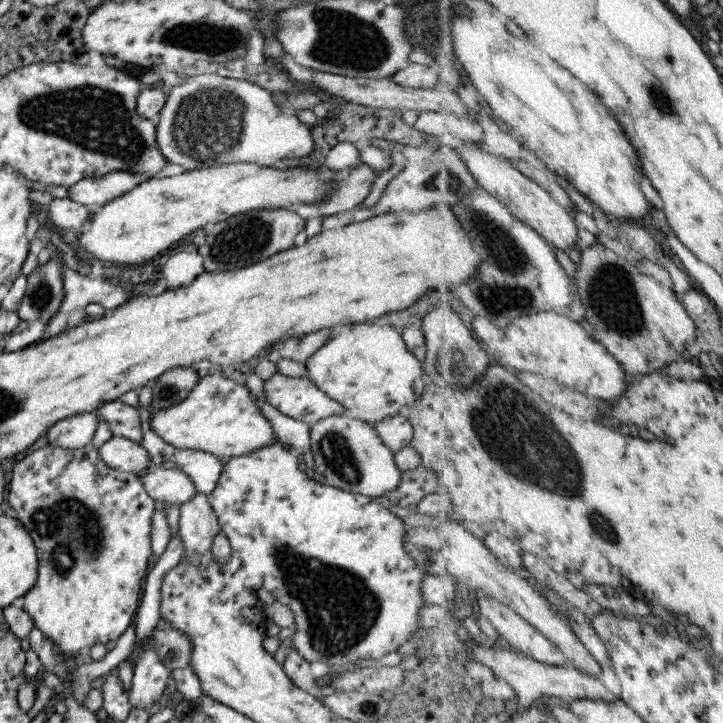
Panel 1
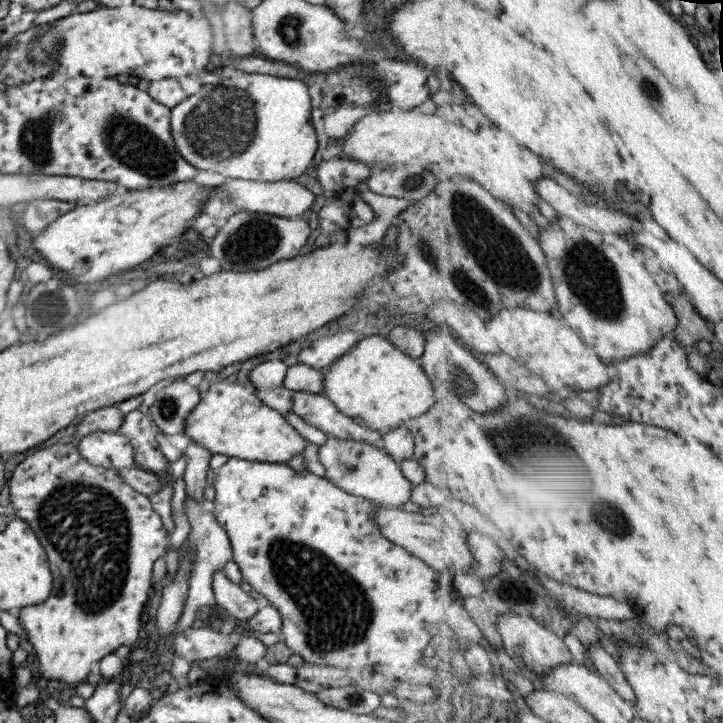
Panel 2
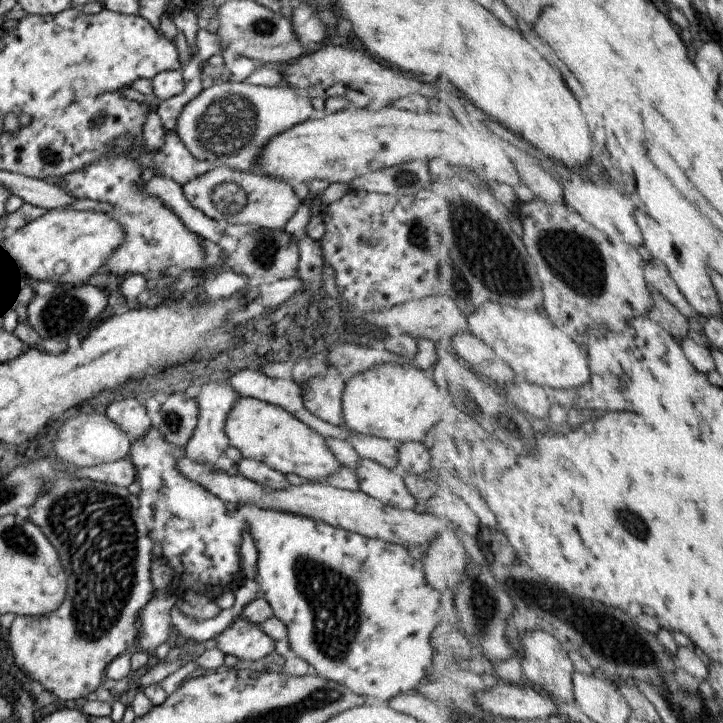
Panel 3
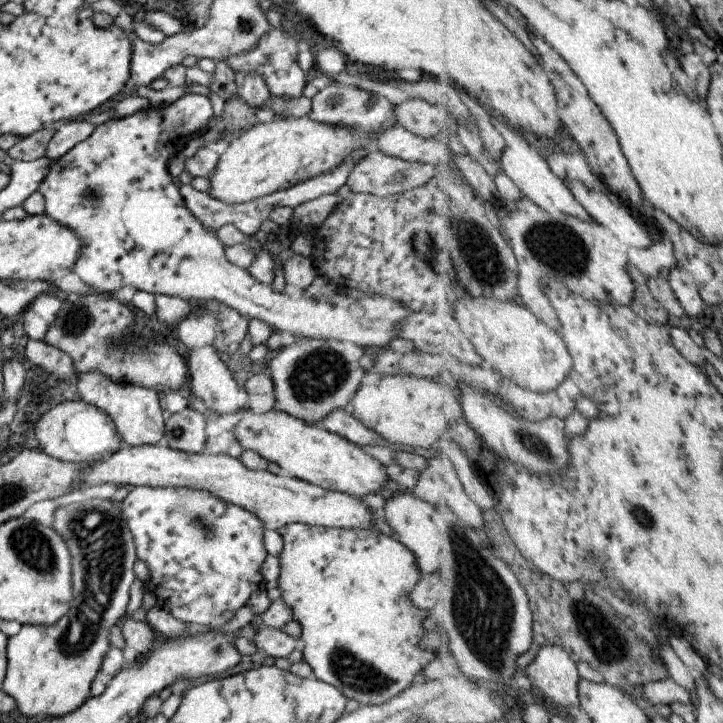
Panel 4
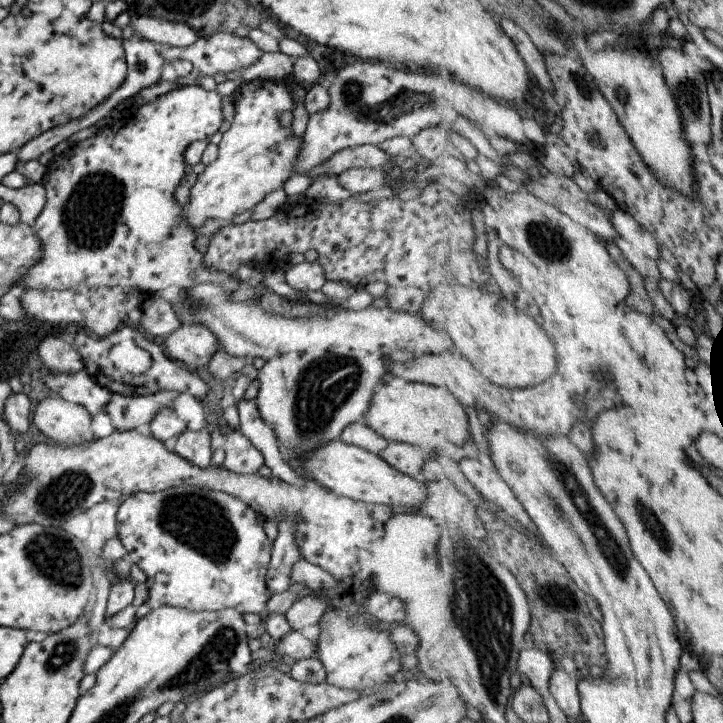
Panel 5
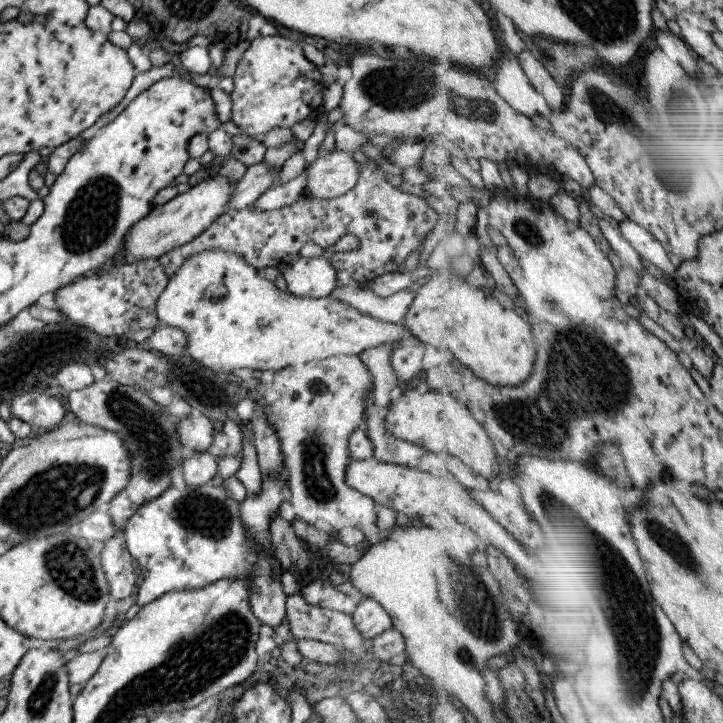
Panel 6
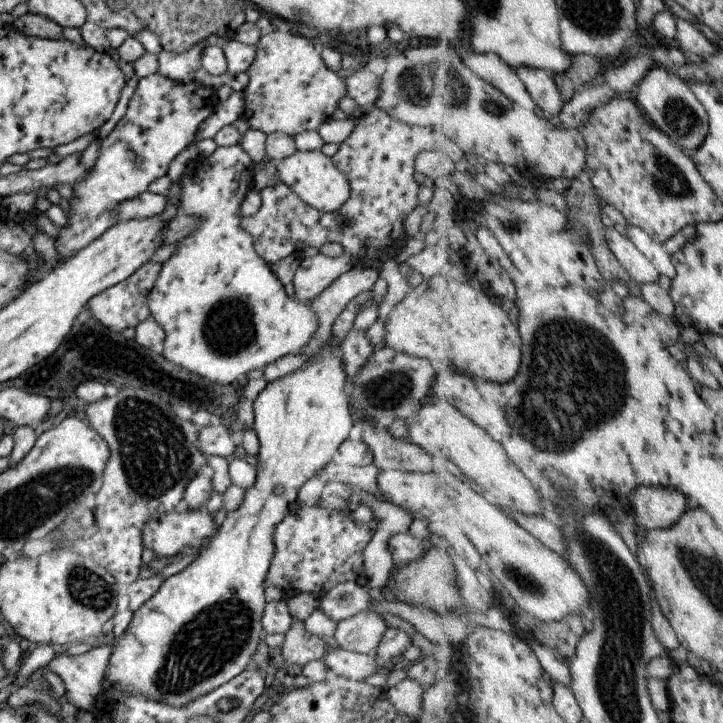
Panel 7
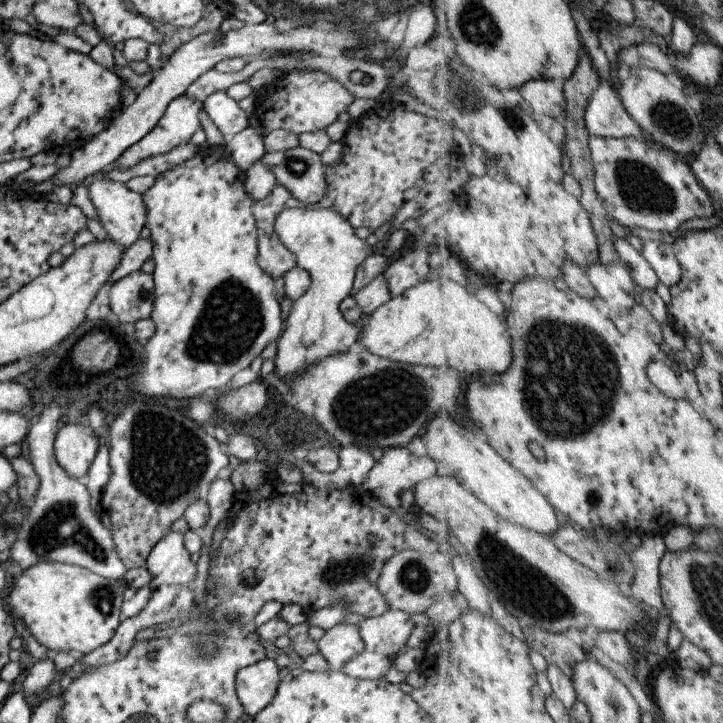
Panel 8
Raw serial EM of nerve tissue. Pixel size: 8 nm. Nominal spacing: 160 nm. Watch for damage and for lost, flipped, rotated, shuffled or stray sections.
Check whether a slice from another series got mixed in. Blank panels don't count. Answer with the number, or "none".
none

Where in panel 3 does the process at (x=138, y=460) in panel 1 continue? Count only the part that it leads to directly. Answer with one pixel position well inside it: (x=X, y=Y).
(x=87, y=441)

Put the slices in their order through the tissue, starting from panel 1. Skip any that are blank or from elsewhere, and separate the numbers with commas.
1, 2, 3, 4, 5, 6, 7, 8

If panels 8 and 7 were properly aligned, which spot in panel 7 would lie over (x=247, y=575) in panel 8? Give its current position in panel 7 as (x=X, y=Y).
(x=247, y=575)

